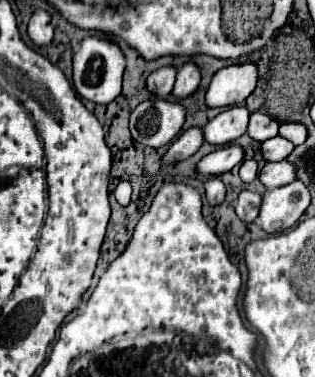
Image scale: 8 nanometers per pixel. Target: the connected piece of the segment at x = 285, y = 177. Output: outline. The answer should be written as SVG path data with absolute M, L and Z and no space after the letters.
M277 161L277 163L265 163L265 167L259 173L259 179L267 189L275 189L295 181L297 179L295 173L297 173L295 165L291 165L289 161Z

